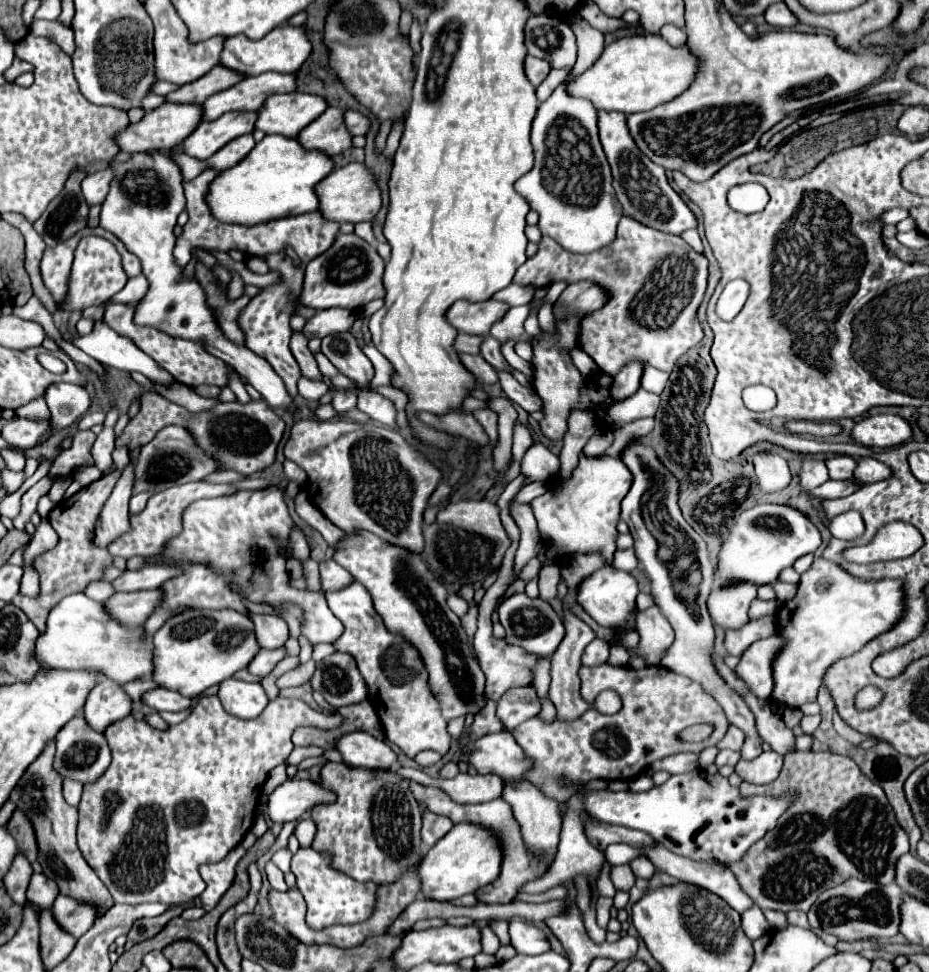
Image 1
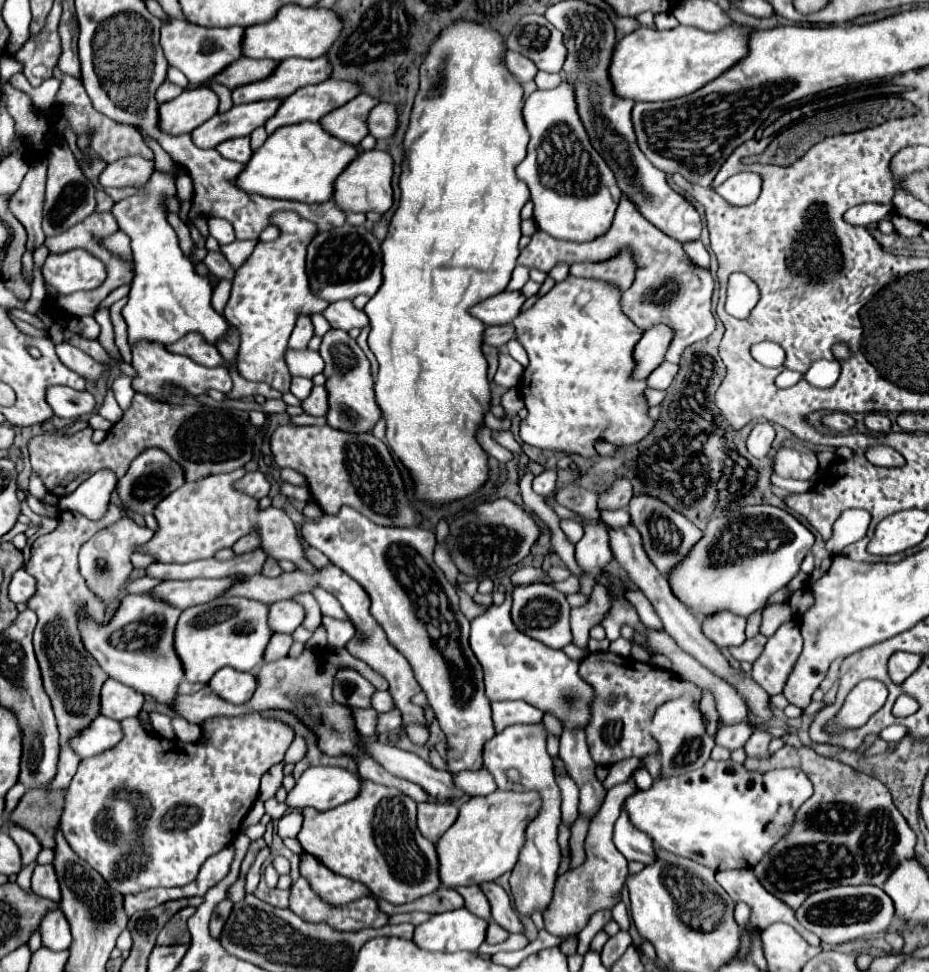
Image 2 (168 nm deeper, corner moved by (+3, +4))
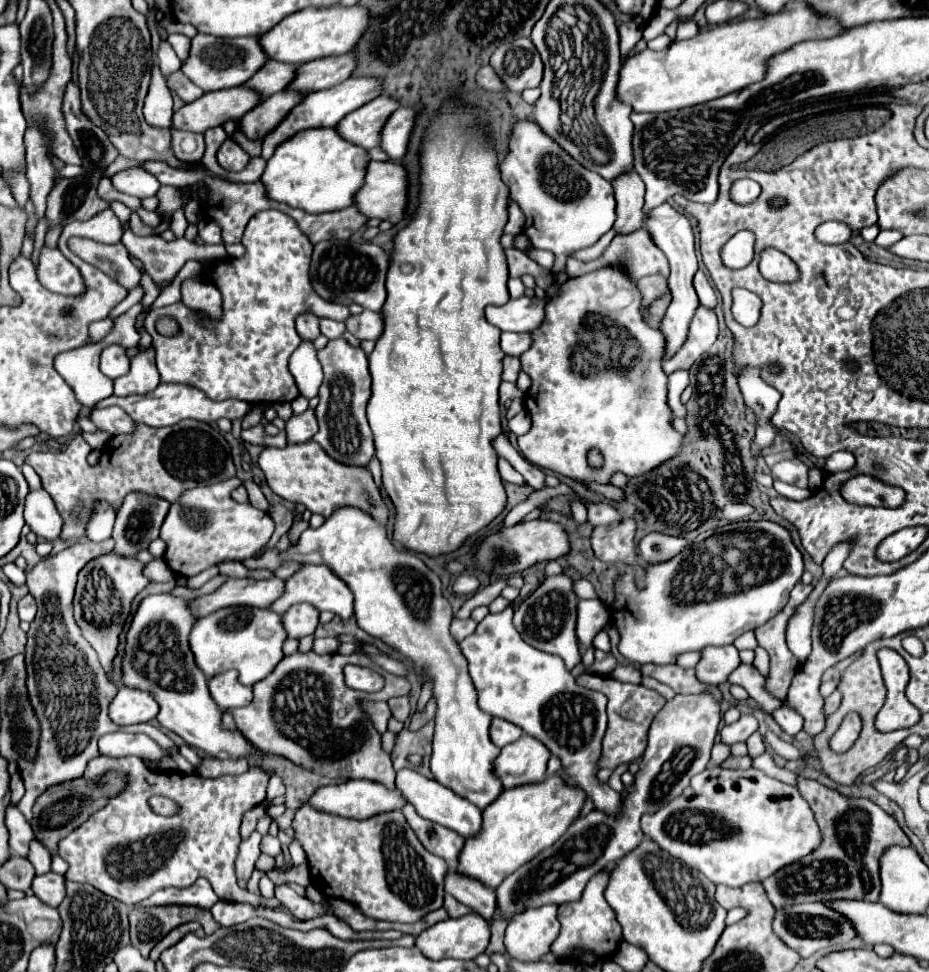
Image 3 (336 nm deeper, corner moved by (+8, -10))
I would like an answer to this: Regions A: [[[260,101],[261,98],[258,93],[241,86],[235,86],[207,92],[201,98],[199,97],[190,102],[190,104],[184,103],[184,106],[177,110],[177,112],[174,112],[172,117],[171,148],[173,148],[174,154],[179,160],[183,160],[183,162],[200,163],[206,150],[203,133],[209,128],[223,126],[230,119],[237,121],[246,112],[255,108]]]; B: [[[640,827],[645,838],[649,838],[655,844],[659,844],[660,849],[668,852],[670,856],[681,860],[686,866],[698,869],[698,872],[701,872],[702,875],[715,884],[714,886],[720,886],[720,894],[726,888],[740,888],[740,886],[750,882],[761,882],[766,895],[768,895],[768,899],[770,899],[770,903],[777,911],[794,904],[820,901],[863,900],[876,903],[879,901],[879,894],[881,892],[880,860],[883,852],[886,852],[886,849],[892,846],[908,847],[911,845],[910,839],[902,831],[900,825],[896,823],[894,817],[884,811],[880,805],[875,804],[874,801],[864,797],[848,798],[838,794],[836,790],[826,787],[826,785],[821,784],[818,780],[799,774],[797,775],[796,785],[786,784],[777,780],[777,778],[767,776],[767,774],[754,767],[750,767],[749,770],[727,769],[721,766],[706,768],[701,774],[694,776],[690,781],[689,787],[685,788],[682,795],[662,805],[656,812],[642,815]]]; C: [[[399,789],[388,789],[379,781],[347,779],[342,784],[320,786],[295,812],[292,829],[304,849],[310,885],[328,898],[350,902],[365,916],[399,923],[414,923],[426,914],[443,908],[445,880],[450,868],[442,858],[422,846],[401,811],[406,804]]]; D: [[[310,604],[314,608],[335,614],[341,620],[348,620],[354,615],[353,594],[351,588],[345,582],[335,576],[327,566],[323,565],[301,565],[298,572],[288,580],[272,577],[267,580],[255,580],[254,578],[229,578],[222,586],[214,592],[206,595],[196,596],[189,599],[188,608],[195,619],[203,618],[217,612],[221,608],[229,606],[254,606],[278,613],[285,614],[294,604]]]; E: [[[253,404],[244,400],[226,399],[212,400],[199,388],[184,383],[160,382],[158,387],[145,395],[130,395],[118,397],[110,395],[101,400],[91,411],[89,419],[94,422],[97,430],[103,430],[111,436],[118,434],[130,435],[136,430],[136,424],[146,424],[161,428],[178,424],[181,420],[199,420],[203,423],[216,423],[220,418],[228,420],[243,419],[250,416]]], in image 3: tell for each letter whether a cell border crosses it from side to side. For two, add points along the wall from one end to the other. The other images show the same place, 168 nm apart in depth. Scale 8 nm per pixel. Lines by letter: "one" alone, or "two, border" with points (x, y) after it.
A: two, border (172, 127), (187, 130), (202, 133)
B: two, border (796, 785), (810, 808), (821, 840), (809, 853), (780, 867), (760, 881)
C: two, border (305, 804), (320, 812), (358, 819), (380, 812), (400, 809)
D: two, border (285, 581), (284, 590), (266, 608)
E: two, border (97, 407), (117, 405), (135, 424)

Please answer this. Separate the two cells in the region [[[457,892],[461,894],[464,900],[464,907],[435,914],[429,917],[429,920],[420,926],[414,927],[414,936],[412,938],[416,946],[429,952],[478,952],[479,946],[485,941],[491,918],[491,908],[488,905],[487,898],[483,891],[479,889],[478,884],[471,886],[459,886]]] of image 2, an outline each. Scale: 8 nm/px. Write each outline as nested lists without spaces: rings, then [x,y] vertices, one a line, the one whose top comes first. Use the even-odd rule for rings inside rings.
[[[478,884],[459,886],[456,889],[463,897],[464,907],[467,908],[469,912],[489,922],[492,921],[490,905],[488,905],[487,898],[485,894],[483,894],[483,891],[479,889]]]
[[[457,908],[435,914],[429,917],[429,920],[420,926],[414,927],[414,936],[412,938],[416,946],[429,952],[478,952],[479,946],[485,941],[489,921],[475,916],[467,908]]]

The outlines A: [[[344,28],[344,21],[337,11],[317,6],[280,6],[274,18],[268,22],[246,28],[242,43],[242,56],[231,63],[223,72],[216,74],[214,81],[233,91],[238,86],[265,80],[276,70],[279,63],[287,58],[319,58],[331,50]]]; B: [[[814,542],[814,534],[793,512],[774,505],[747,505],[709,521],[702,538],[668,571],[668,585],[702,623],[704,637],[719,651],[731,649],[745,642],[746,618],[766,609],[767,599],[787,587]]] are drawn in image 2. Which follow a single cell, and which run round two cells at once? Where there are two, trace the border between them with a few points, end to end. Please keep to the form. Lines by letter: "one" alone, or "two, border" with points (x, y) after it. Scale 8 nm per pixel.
A: two, border (244, 56), (270, 58), (279, 62)
B: two, border (745, 619), (726, 610), (717, 612), (701, 622)

